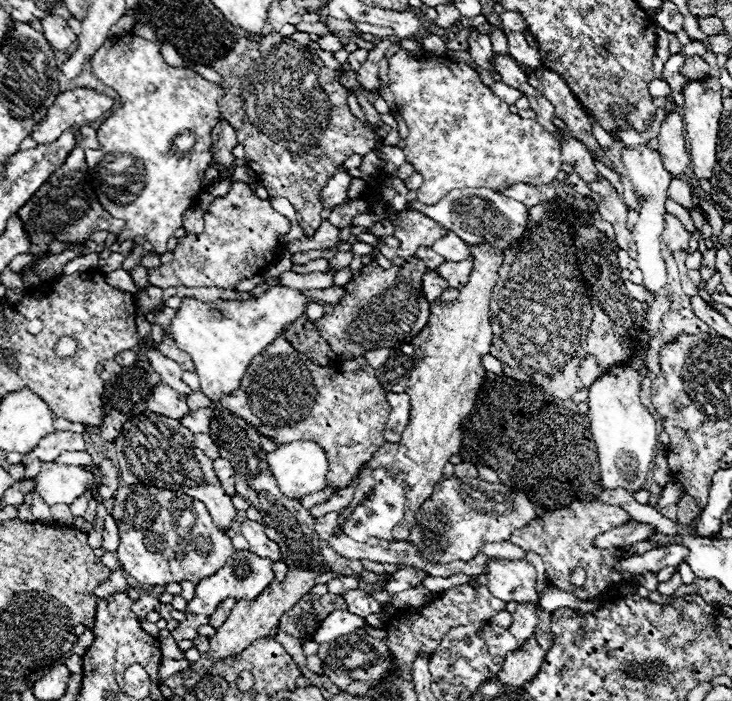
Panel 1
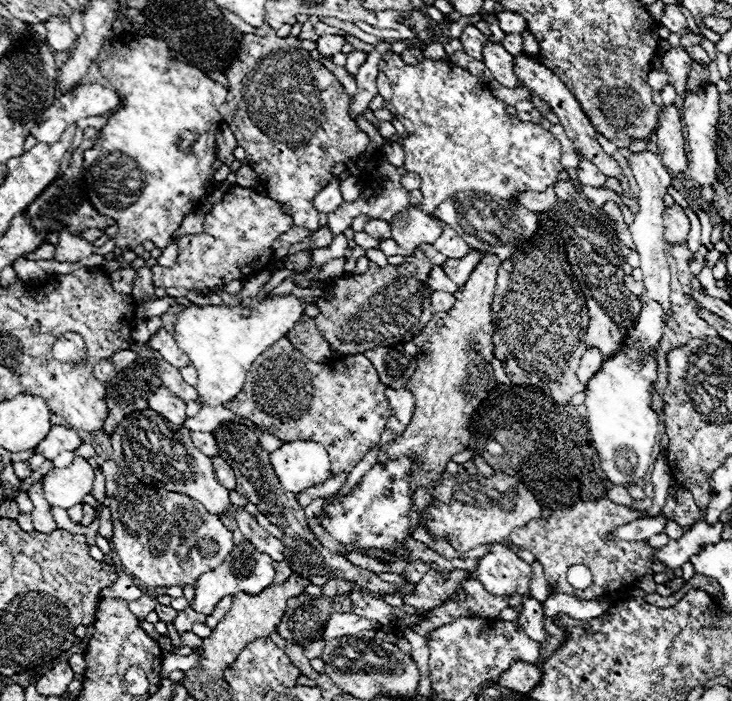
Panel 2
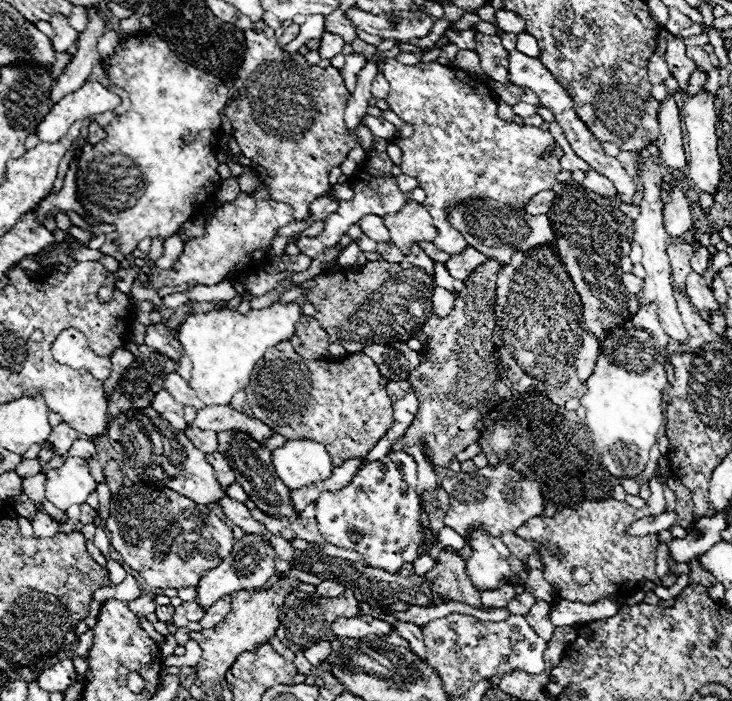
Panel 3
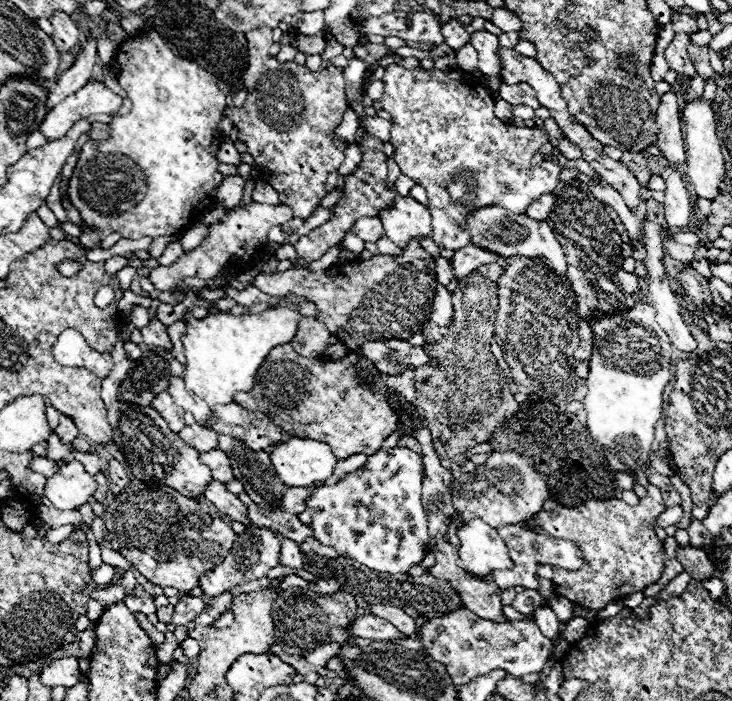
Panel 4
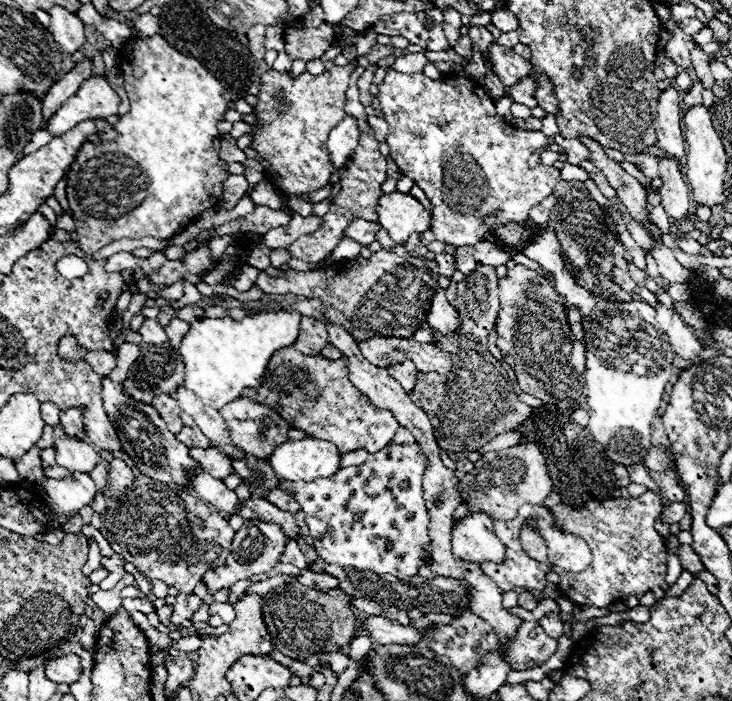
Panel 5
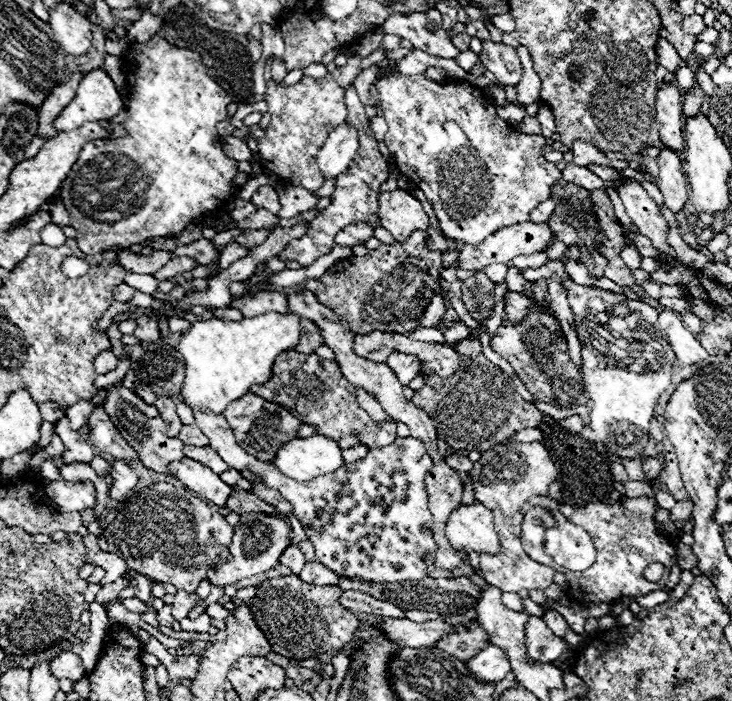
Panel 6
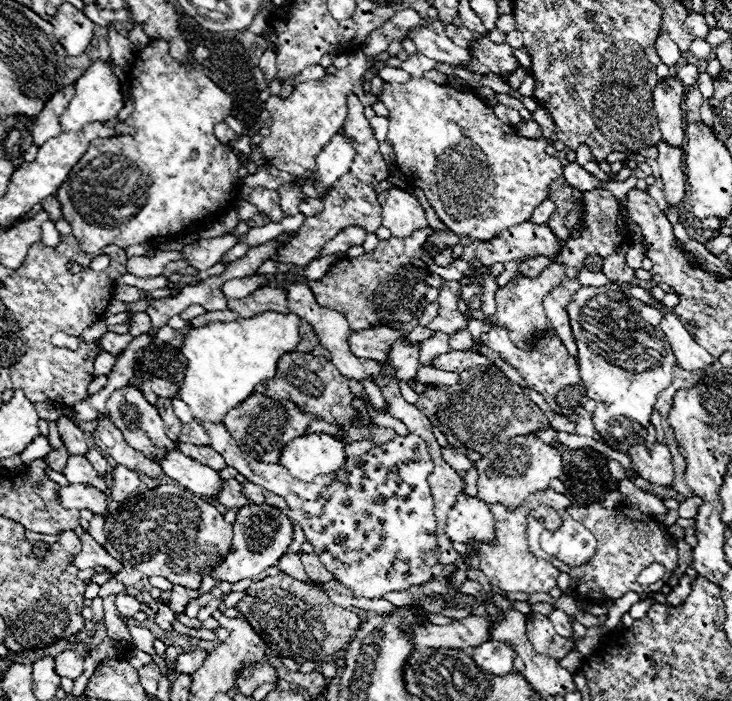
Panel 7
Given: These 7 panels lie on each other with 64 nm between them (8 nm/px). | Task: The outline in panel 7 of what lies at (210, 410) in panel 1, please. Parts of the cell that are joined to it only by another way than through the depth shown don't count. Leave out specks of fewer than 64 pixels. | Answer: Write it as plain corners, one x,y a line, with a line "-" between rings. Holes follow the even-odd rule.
252,394
244,406
236,406
236,410
228,412
228,418
224,418
224,426
250,458
256,458
258,462
274,464
280,460
280,454
288,442
292,442
298,436
306,434
306,428
318,420
314,414
304,412
300,406
296,406
290,400
276,400
262,394

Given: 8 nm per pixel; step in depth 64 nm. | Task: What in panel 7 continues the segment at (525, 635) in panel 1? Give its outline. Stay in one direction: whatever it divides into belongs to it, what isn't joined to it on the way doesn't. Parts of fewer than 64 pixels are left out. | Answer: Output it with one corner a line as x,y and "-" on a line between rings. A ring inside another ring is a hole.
554,610
554,612
548,614
548,618
550,618
550,622
554,624
554,630
556,630
560,636
564,636
564,638
572,638
572,636
574,636
572,618
570,618
566,612

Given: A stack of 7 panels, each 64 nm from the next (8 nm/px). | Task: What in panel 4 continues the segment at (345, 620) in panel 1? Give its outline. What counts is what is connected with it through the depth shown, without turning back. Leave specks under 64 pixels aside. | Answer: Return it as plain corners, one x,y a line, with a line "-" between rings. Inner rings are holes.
372,614
360,616
356,618
356,622
352,624
350,630
352,636
362,636
362,638
370,638
370,640
378,640
378,642
396,642
400,638
406,638
402,632
398,632
396,626
392,626
388,620
376,618

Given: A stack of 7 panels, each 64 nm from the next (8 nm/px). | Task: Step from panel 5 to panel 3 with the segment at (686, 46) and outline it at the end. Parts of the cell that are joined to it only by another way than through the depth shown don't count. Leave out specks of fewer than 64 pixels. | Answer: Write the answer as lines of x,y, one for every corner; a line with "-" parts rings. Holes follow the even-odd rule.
672,38
672,44
668,44
664,58
666,58
666,64
668,64
672,76
678,80
680,88
686,90
688,80
690,80
692,72
696,70
696,64
686,56
686,44
678,38

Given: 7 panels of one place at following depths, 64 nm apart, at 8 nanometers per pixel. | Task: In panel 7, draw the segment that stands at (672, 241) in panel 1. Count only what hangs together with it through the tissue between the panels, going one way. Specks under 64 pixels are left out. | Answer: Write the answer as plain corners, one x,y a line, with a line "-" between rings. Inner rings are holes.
664,140
658,142
658,168
662,176
662,190
666,194
668,204
680,204
686,192
686,176
682,172
682,148
670,146

